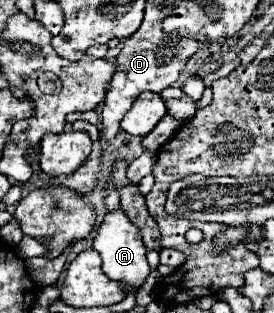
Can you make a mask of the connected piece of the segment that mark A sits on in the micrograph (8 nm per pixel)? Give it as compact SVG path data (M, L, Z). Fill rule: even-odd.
M121 207L115 211L109 211L105 215L103 223L99 225L97 239L93 241L93 249L103 259L105 275L109 279L121 281L127 291L133 291L147 279L149 267L147 267L147 259L145 259L145 245L141 241L141 233L137 231L137 227L133 227L133 223L129 223L129 217L125 215L125 211L121 211Z

